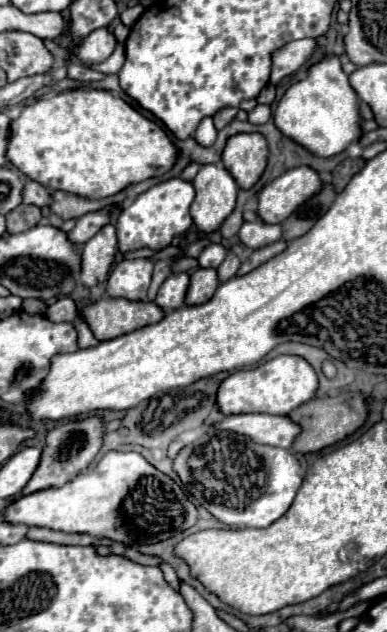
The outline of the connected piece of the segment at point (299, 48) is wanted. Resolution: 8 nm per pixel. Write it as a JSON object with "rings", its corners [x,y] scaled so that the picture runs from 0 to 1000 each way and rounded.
{"rings":[[[773,62],[773,65],[752,65],[736,68],[721,81],[711,81],[705,87],[705,103],[700,103],[700,131],[726,128],[726,122],[752,119],[757,112],[767,112],[809,84],[814,78],[814,65],[809,62]]]}

